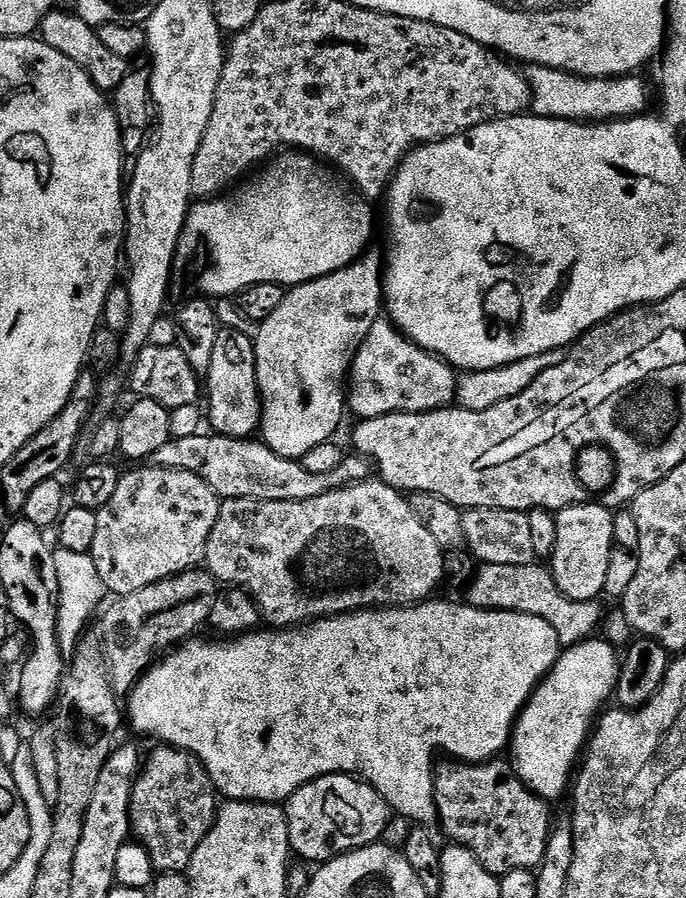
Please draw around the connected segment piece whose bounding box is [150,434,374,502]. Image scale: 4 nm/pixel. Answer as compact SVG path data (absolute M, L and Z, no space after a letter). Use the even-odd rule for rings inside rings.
M183 434L166 442L151 457L151 463L158 468L186 470L198 474L206 486L216 491L221 501L226 500L277 500L278 502L306 502L310 498L338 492L353 484L362 484L373 475L373 465L359 454L345 455L338 470L330 474L310 474L300 460L291 460L256 438L199 434L186 437Z

